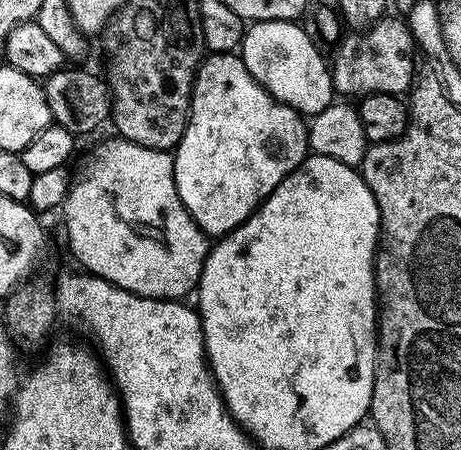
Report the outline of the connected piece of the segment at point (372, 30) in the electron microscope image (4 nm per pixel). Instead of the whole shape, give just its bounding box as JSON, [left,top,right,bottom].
[329,17,416,96]

